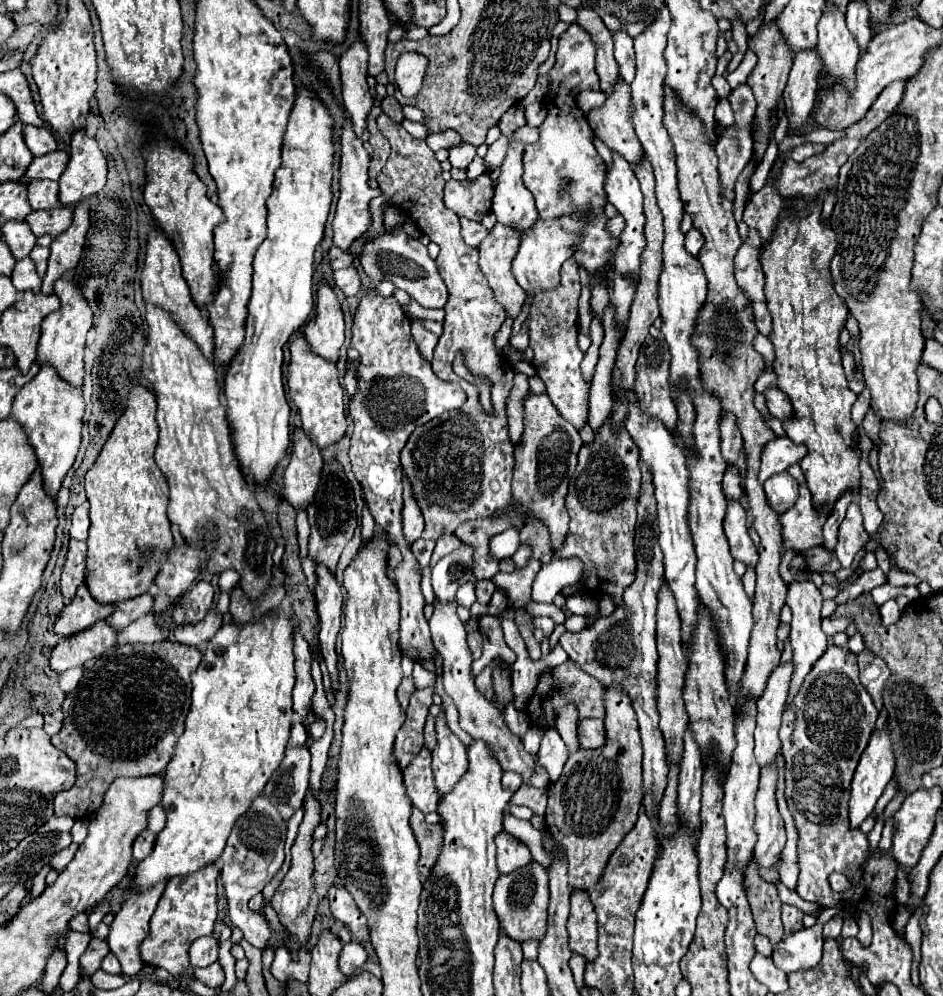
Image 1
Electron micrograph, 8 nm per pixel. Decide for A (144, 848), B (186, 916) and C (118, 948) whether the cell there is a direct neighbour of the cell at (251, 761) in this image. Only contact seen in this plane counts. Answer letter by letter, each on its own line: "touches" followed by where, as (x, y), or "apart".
A: touches (150, 851)
B: touches (192, 874)
C: touches (147, 888)

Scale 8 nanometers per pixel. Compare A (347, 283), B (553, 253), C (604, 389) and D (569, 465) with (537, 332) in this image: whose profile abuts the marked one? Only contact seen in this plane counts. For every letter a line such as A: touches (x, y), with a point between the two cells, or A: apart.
A: apart
B: touches (559, 280)
C: touches (587, 404)
D: touches (559, 412)

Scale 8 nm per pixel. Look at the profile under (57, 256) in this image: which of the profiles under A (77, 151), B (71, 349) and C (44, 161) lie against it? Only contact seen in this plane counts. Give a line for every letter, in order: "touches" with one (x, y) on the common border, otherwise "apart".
A: touches (80, 202)
B: touches (57, 280)
C: apart

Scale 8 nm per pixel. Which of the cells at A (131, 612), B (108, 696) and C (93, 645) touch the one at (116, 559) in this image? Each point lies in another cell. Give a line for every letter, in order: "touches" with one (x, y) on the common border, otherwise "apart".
A: touches (132, 597)
B: apart
C: apart

